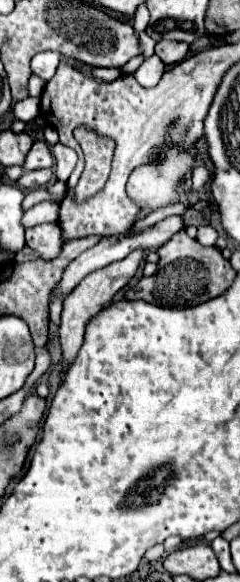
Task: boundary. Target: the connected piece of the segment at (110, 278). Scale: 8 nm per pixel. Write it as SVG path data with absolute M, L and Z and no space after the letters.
M136 248L134 252L130 252L124 260L118 260L118 262L112 262L96 272L90 272L86 278L80 280L80 284L66 296L64 300L64 308L62 308L62 320L60 320L60 342L62 342L62 356L64 356L64 362L66 366L74 360L74 356L78 354L80 346L82 346L82 338L84 338L84 326L86 322L102 310L102 306L110 304L114 294L124 288L132 276L136 274L140 262L144 260L144 250L142 248Z

